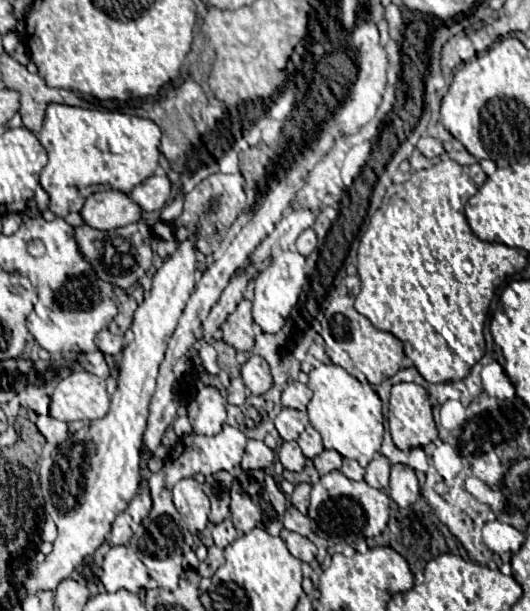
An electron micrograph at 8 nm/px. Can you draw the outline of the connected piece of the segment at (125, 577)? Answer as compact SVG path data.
M112 546L104 556L102 570L104 574L100 580L108 592L128 590L132 594L138 594L150 582L146 566L126 546Z

